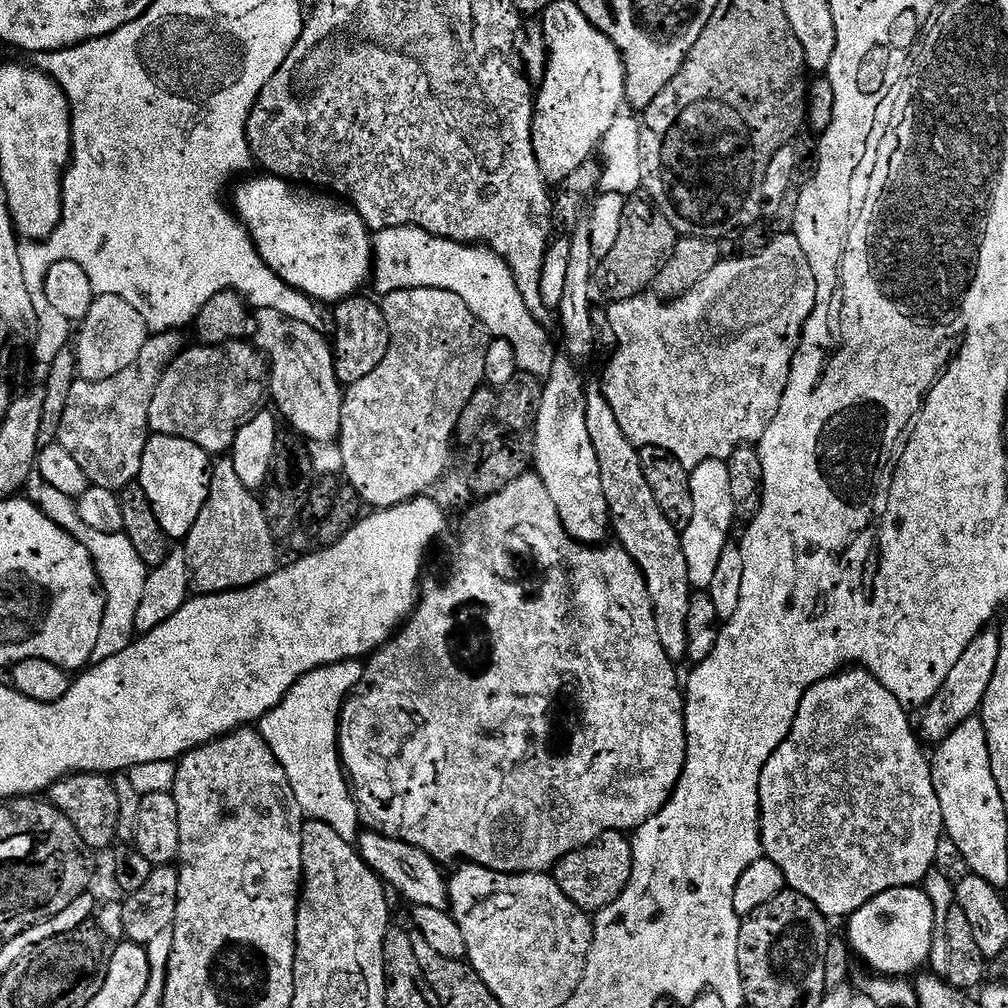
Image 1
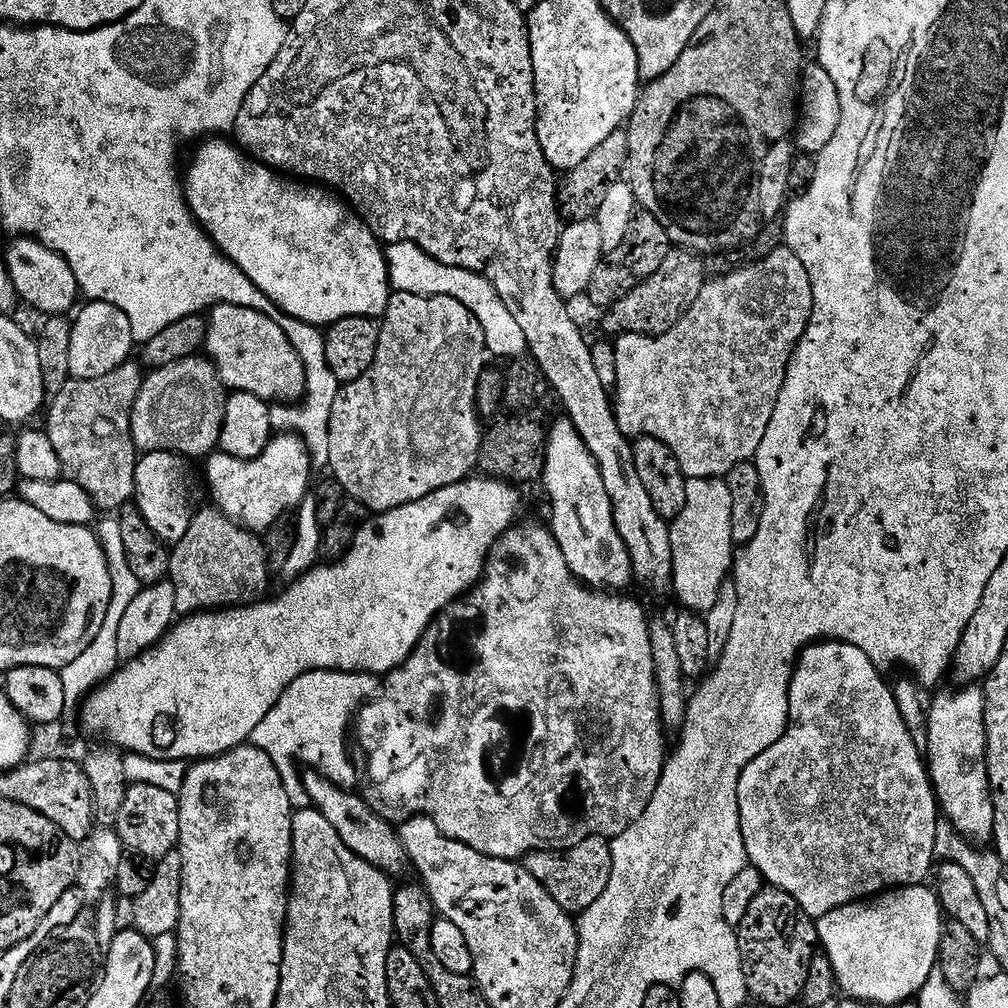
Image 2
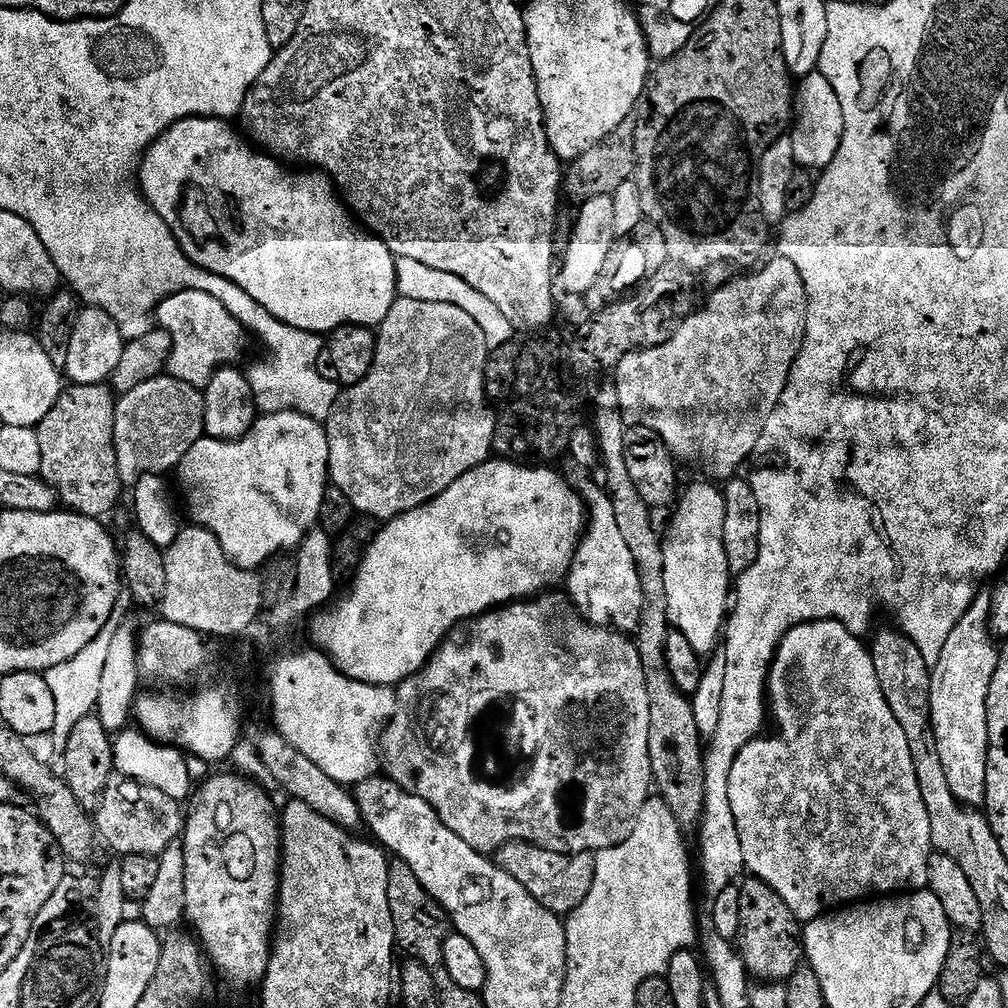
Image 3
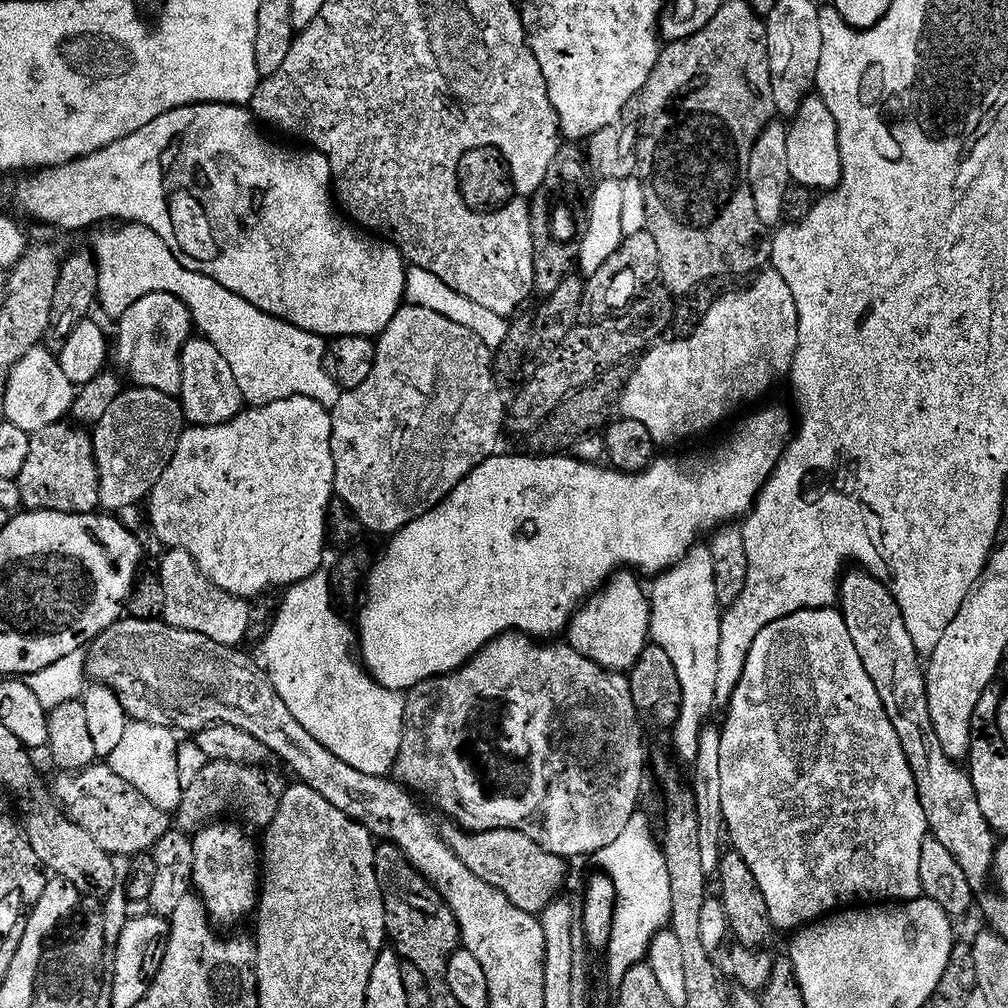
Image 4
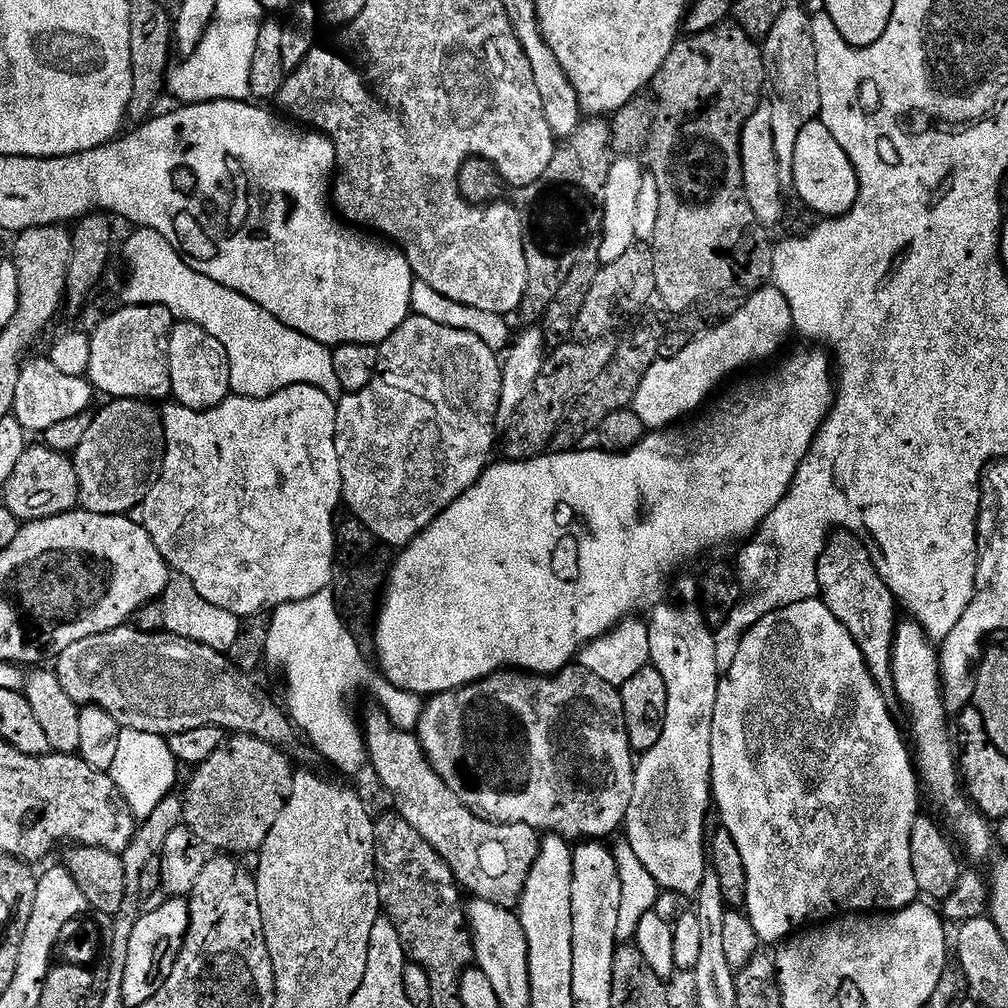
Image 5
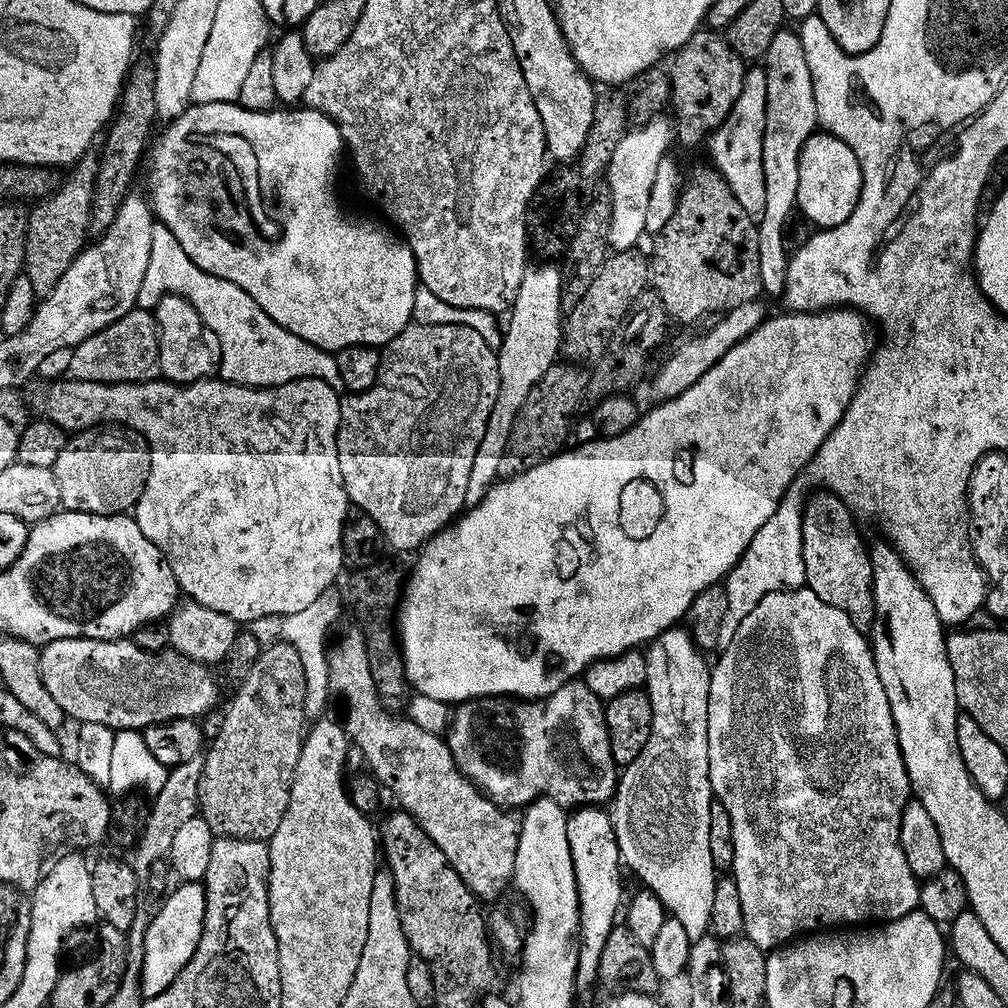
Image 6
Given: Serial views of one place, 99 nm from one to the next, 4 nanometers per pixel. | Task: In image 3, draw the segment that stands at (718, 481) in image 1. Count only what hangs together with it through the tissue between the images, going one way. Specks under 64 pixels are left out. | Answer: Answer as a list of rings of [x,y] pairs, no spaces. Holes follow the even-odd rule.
[[[704,483],[708,484],[692,484],[685,492],[683,489],[674,508],[672,525],[668,533],[663,533],[662,543],[669,625],[690,642],[697,656],[708,658],[717,651],[726,628],[734,576],[728,571],[722,542],[722,526],[726,522],[724,493],[715,483]]]

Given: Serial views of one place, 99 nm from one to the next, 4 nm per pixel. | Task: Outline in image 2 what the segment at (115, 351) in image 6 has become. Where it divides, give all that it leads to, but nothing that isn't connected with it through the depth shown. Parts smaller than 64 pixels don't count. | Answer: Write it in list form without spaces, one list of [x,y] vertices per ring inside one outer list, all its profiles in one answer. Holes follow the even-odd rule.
[[[218,304],[207,313],[206,323],[208,333],[204,336],[203,351],[216,367],[225,389],[249,392],[269,402],[296,402],[303,397],[308,387],[304,363],[298,350],[285,334],[284,324],[279,319],[267,316],[258,310],[250,310],[246,306]]]

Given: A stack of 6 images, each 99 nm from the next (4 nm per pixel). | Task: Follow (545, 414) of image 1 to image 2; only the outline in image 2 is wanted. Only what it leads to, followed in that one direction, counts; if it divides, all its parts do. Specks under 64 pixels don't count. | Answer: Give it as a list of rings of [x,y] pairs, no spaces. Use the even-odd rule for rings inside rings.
[[[560,418],[556,425],[547,429],[548,446],[545,450],[545,466],[542,485],[548,491],[548,500],[552,503],[552,537],[558,542],[562,554],[566,558],[566,566],[585,586],[593,590],[603,590],[609,594],[620,594],[628,583],[633,583],[632,559],[618,534],[618,526],[614,522],[614,510],[610,502],[610,494],[606,494],[606,482],[602,482],[602,474],[594,454],[586,450],[586,442],[582,442],[582,434],[566,418]]]

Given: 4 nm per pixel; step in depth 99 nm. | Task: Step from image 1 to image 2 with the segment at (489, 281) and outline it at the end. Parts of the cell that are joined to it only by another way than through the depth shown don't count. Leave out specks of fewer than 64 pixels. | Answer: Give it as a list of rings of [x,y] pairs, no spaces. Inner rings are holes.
[[[410,242],[387,245],[386,259],[388,282],[395,291],[419,296],[449,296],[462,302],[462,306],[466,306],[466,310],[470,310],[470,314],[478,318],[484,331],[486,346],[493,357],[520,358],[528,352],[526,334],[522,334],[522,326],[518,326],[514,314],[506,310],[506,302],[498,298],[498,290],[494,290],[494,286],[481,273],[446,266],[430,258],[430,254],[426,254],[418,245]]]

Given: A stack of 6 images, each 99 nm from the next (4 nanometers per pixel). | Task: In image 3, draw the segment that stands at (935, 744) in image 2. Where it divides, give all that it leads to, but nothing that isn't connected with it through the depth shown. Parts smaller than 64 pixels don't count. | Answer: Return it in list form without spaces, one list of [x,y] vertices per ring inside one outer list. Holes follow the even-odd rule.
[[[981,590],[972,599],[972,604],[958,618],[958,626],[950,630],[946,646],[942,646],[942,658],[931,665],[930,718],[934,738],[938,746],[938,758],[942,758],[942,770],[946,772],[946,782],[954,792],[954,798],[969,808],[979,809],[986,798],[986,758],[988,757],[988,723],[986,722],[986,698],[990,694],[990,678],[998,666],[1000,649],[989,627],[988,619],[992,609],[991,591]]]

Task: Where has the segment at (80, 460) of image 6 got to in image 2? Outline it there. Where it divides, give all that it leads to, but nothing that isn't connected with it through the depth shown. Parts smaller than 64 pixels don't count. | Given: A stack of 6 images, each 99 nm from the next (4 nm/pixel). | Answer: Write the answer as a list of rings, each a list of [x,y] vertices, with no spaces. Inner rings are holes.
[[[203,355],[187,356],[184,360],[170,362],[170,366],[153,368],[144,377],[144,385],[132,407],[130,430],[137,453],[173,452],[185,458],[207,457],[217,451],[224,415],[228,409],[228,396],[220,375],[211,360]]]

